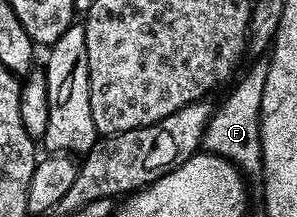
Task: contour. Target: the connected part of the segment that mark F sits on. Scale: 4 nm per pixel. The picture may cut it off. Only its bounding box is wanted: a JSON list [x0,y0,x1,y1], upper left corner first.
[202,60,270,180]

